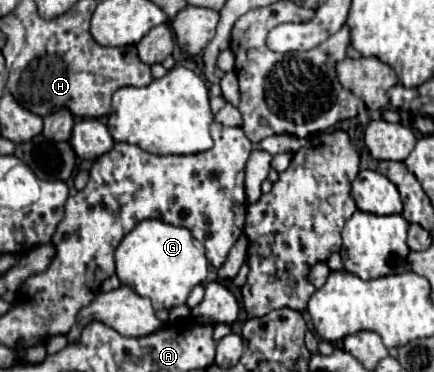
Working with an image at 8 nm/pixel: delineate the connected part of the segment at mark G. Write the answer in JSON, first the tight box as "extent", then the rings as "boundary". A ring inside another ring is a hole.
{"extent":[116,219,208,309],"boundary":[[[158,219],[138,223],[116,247],[116,275],[122,285],[140,297],[152,301],[154,309],[172,309],[184,305],[190,291],[206,281],[208,261],[204,245],[192,237],[186,227],[176,227]]]}

